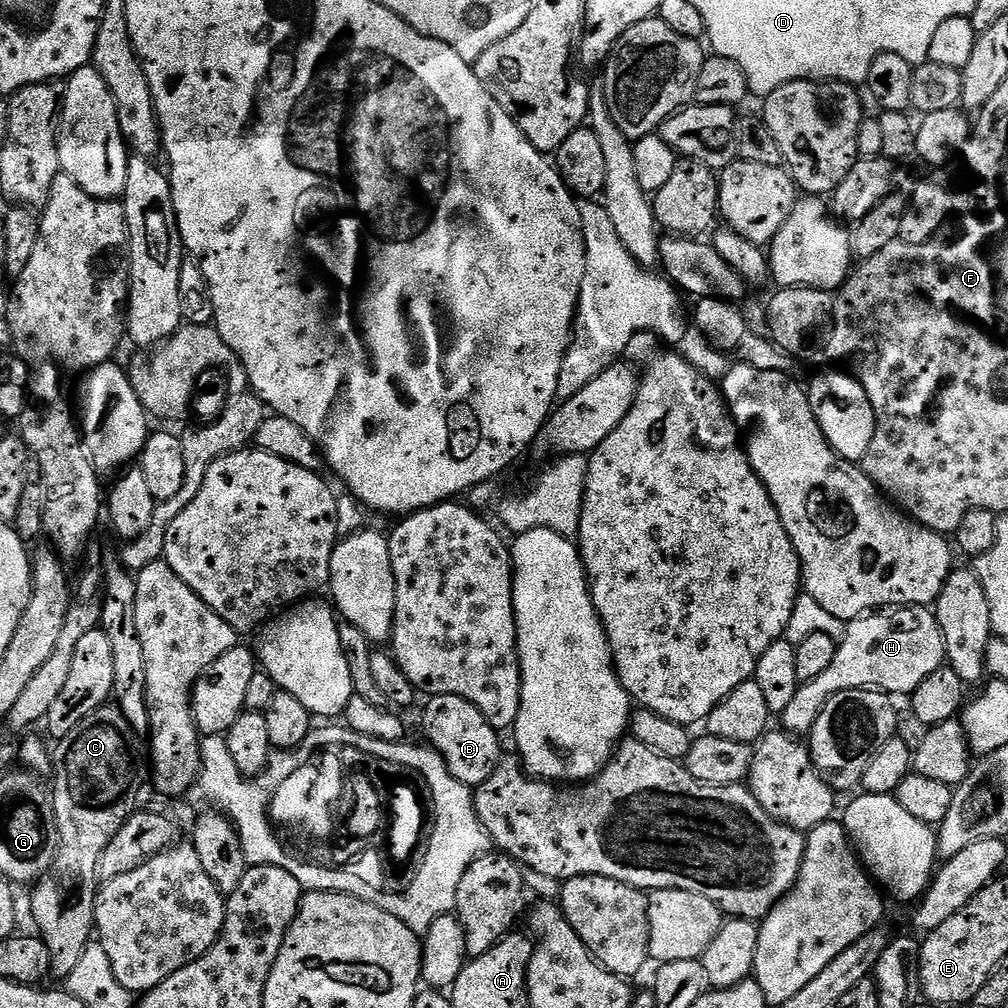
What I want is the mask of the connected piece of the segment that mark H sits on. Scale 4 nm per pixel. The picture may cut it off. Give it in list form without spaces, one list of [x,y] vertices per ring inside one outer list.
[[[907,605],[890,613],[865,614],[847,623],[834,661],[819,678],[801,684],[786,710],[779,713],[778,720],[784,723],[781,724],[783,731],[797,738],[807,737],[814,722],[818,722],[818,714],[822,714],[826,702],[830,702],[834,694],[855,688],[870,688],[885,694],[911,694],[927,675],[945,664],[942,630],[931,607]]]

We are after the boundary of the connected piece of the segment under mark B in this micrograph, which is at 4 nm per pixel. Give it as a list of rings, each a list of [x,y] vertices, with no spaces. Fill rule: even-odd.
[[[434,696],[427,701],[424,708],[424,732],[428,735],[427,743],[435,748],[437,754],[446,762],[450,774],[458,778],[458,782],[469,786],[479,786],[494,774],[500,765],[500,736],[497,729],[486,722],[482,710],[466,698],[457,696]]]

